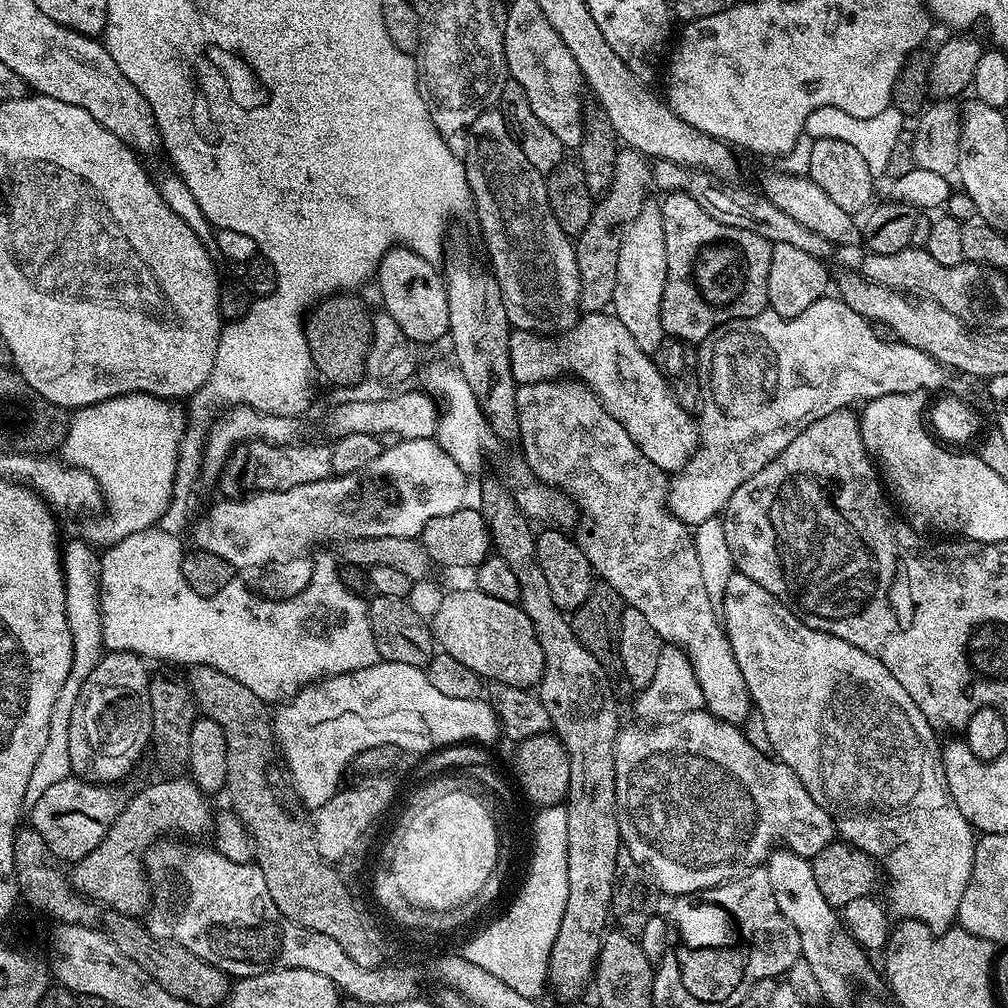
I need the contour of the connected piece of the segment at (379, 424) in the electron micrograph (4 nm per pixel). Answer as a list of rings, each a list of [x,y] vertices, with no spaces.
[[[423,391],[381,395],[378,400],[344,400],[328,416],[329,437],[346,434],[370,434],[377,438],[392,435],[402,440],[431,440],[436,432],[438,408]]]

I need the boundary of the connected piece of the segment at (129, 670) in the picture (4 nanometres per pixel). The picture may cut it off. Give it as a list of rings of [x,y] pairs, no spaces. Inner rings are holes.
[[[105,651],[80,688],[70,714],[71,775],[94,784],[115,784],[135,766],[152,738],[149,665],[133,652]]]

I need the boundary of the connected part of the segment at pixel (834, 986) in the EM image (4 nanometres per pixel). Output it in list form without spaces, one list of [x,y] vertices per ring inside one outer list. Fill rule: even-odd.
[[[781,847],[768,857],[766,867],[770,874],[770,887],[774,889],[774,902],[778,902],[778,910],[786,914],[786,922],[798,930],[800,955],[814,970],[823,999],[832,1004],[846,1003],[852,996],[852,980],[860,980],[867,974],[869,957],[847,932],[837,909],[832,908],[822,890],[818,890],[809,857]]]

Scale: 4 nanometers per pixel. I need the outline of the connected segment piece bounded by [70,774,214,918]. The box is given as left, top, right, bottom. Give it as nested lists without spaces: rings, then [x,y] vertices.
[[[187,775],[173,776],[176,776],[173,780],[160,780],[157,784],[146,785],[141,792],[137,791],[133,795],[132,801],[126,806],[126,810],[122,810],[122,814],[118,814],[118,818],[112,823],[110,830],[106,830],[106,838],[102,838],[102,842],[98,842],[98,846],[94,846],[94,850],[90,850],[90,854],[86,854],[81,860],[77,860],[71,865],[72,886],[81,896],[88,896],[107,908],[124,912],[128,916],[143,917],[150,904],[150,885],[144,866],[144,855],[148,853],[149,848],[165,834],[181,832],[184,836],[200,836],[203,832],[205,835],[211,829],[214,808],[208,805],[209,797]]]

